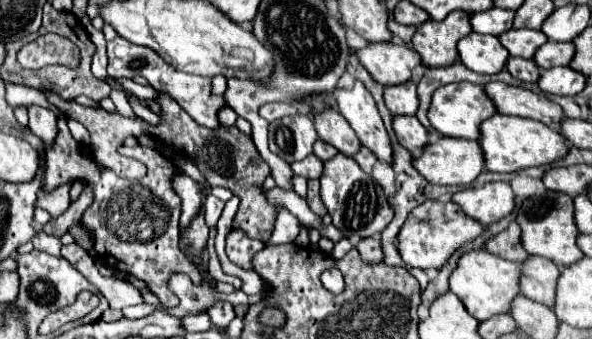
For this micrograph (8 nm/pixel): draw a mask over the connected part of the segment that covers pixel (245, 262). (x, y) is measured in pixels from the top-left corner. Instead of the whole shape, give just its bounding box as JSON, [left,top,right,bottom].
[233,231,263,271]

